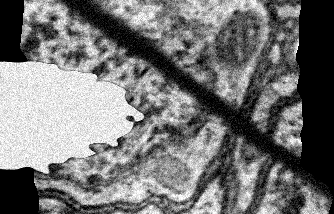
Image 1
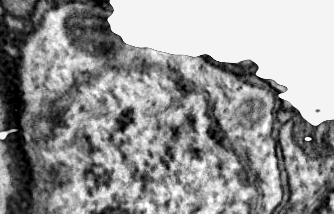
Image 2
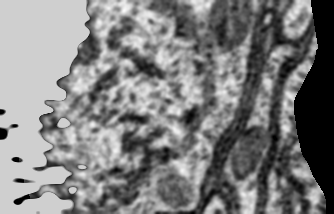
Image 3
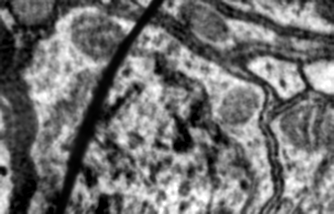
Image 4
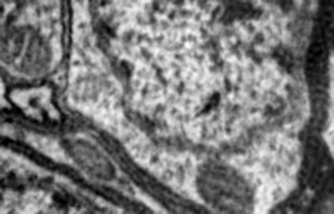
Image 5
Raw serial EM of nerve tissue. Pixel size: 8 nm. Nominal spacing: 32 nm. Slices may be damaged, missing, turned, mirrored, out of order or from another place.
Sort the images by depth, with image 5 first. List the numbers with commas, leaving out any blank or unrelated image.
5, 2, 3, 4, 1

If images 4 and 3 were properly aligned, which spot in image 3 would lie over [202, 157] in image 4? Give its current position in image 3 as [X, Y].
[118, 163]

